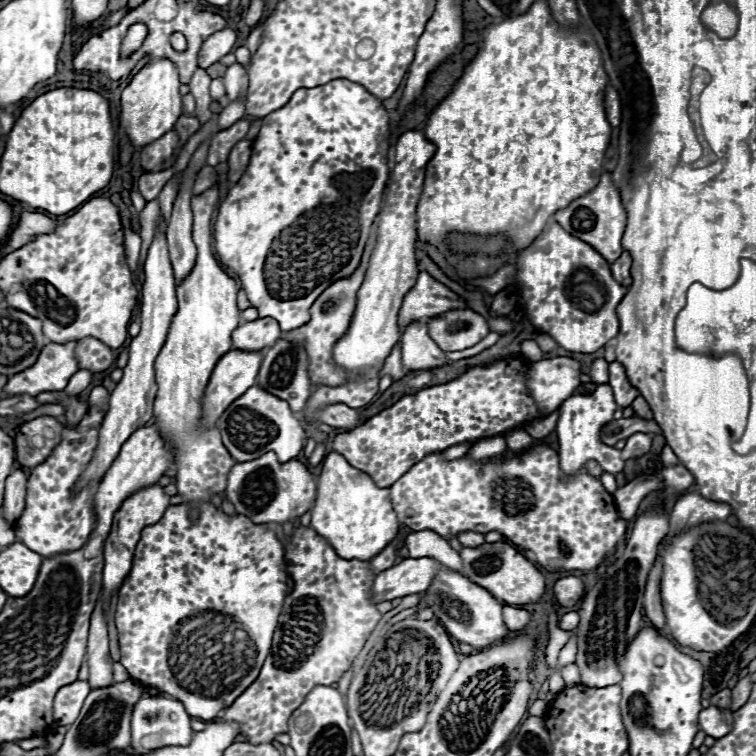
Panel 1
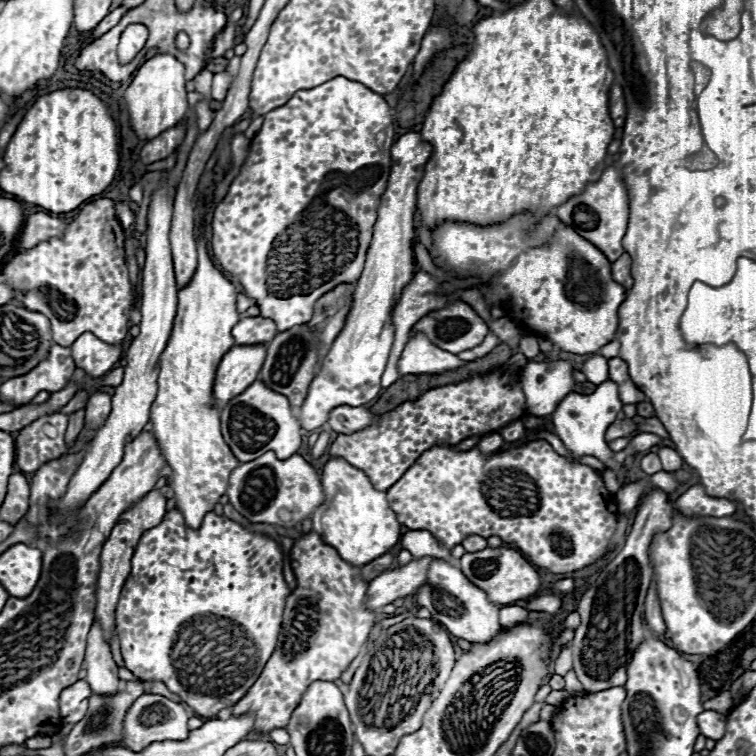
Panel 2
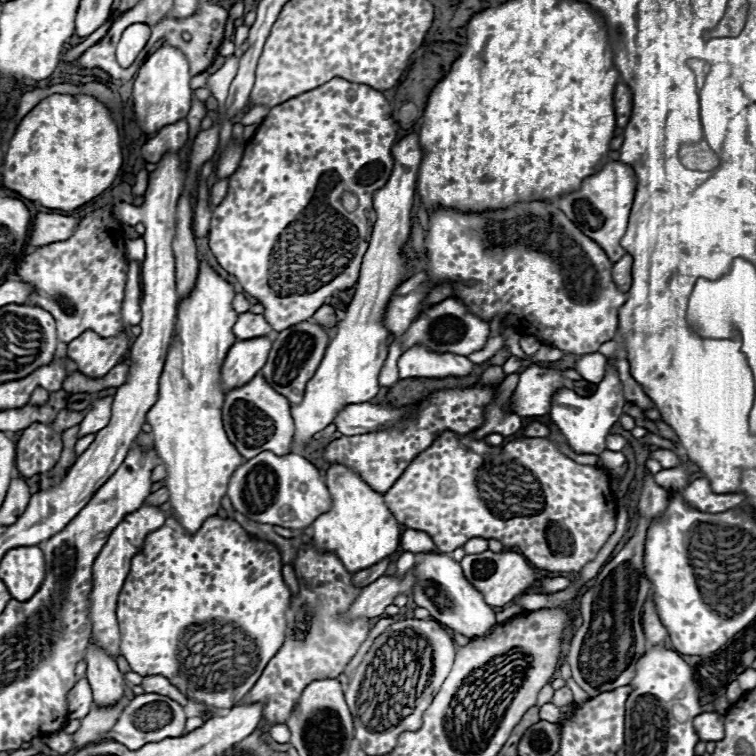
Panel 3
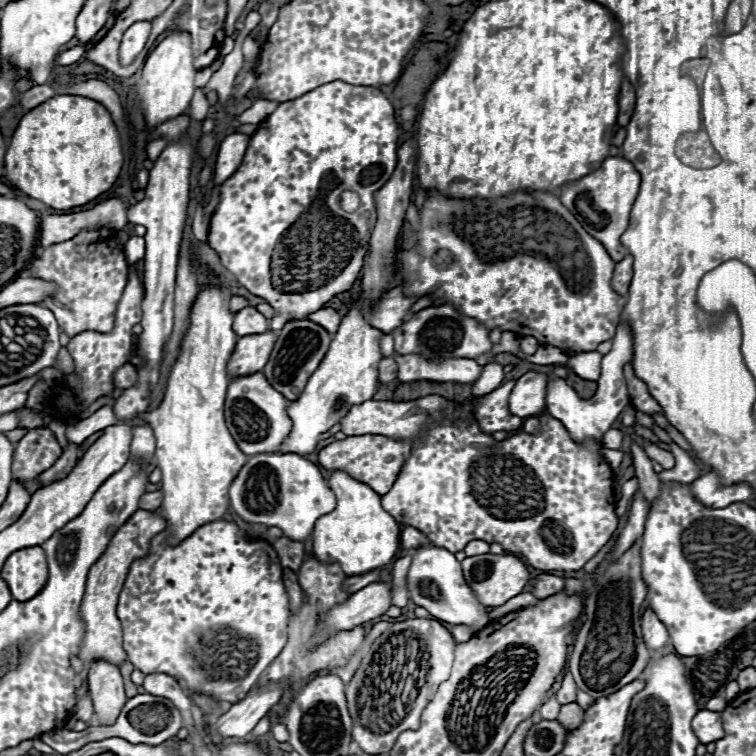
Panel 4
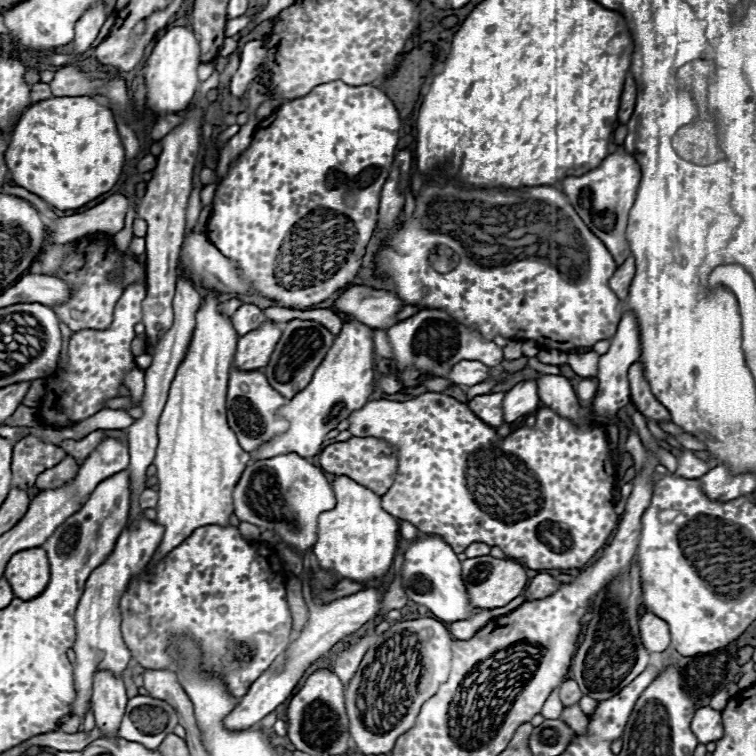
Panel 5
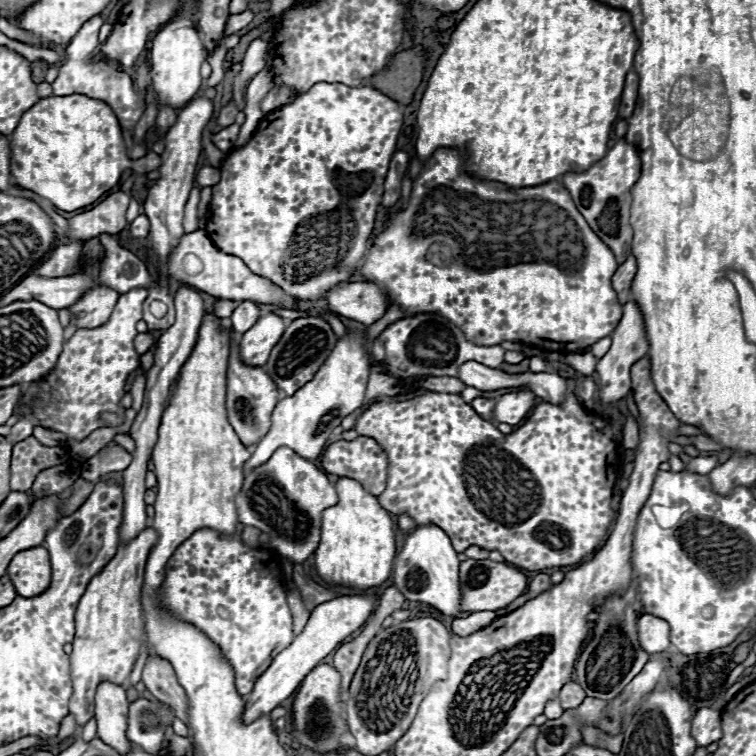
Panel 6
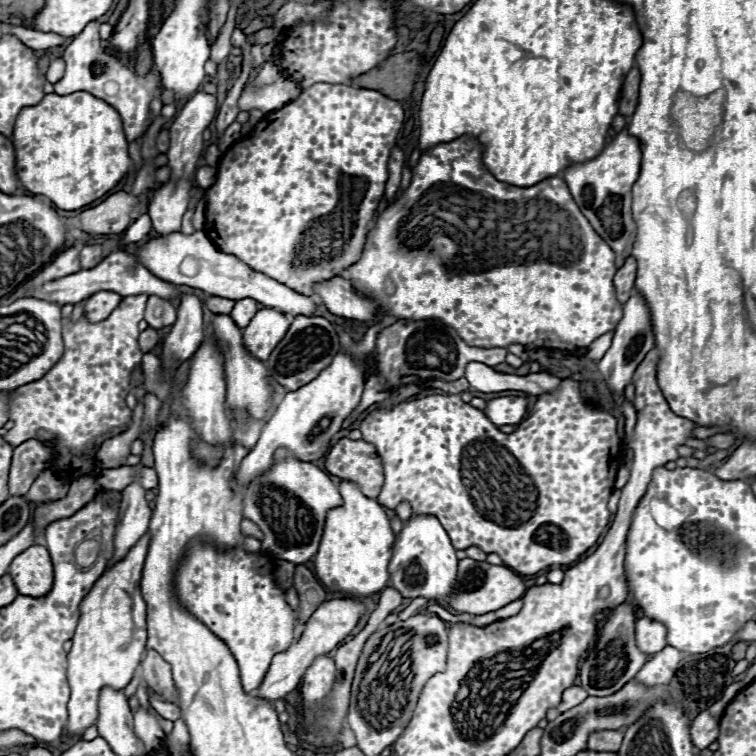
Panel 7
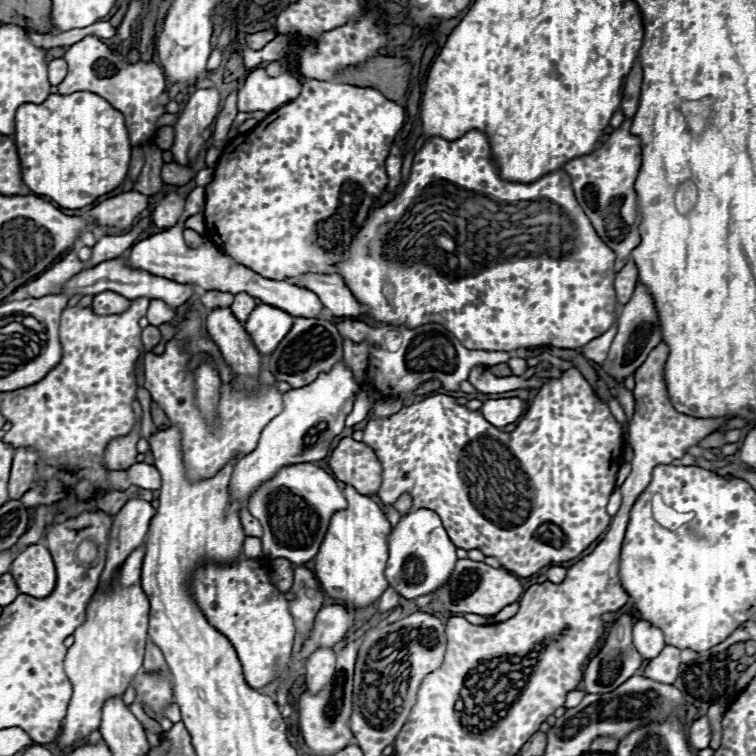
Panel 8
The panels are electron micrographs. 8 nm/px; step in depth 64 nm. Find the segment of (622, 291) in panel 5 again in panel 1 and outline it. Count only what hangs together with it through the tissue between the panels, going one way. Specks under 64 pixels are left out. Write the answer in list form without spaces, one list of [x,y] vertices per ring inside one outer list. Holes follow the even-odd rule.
[[[622,252],[622,256],[612,262],[612,274],[614,274],[614,278],[616,278],[622,286],[630,286],[630,284],[632,284],[630,264],[632,264],[632,258],[630,258],[628,252]]]

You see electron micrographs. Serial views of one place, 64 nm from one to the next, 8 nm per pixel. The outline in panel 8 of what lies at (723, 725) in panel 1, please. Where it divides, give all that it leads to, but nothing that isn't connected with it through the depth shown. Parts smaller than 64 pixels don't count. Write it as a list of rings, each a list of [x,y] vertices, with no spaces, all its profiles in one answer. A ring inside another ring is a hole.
[[[706,716],[698,718],[698,720],[692,724],[692,728],[690,728],[690,732],[688,732],[688,738],[690,738],[690,746],[696,748],[696,750],[708,748],[708,742],[710,742],[710,738],[712,738],[712,728],[710,728],[710,722],[708,722]]]

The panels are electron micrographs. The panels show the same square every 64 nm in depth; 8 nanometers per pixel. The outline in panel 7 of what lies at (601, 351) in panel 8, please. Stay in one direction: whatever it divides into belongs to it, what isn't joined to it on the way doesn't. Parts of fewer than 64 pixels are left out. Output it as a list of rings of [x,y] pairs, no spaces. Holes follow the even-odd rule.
[[[608,332],[608,334],[600,336],[598,340],[594,340],[594,342],[586,348],[586,356],[588,356],[588,358],[592,358],[592,360],[600,360],[600,358],[602,358],[602,354],[606,354],[606,350],[610,348],[612,334],[614,334],[614,332]]]

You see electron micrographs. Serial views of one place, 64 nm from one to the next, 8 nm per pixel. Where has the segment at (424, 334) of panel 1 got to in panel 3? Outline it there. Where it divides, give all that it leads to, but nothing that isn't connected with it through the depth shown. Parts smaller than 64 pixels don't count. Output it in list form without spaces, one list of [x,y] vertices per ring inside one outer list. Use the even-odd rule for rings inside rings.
[[[424,344],[408,348],[400,360],[400,378],[446,378],[446,376],[468,376],[472,362],[464,356],[450,356],[430,352]]]

